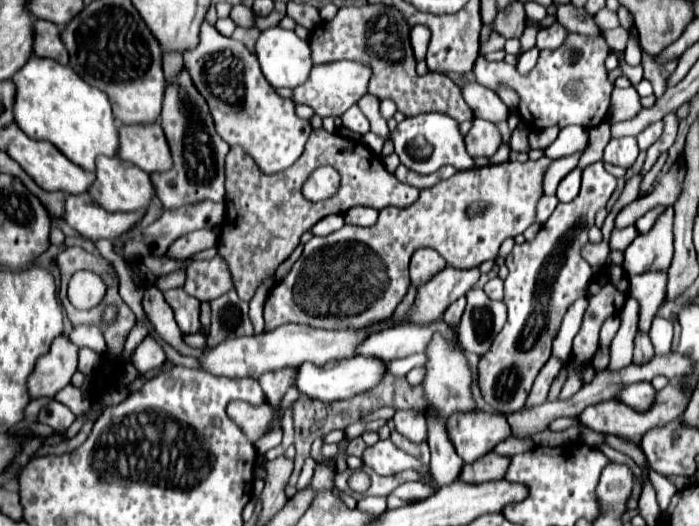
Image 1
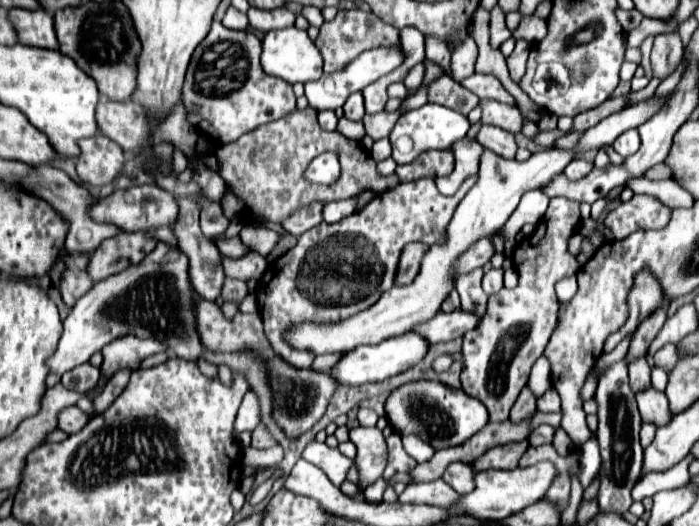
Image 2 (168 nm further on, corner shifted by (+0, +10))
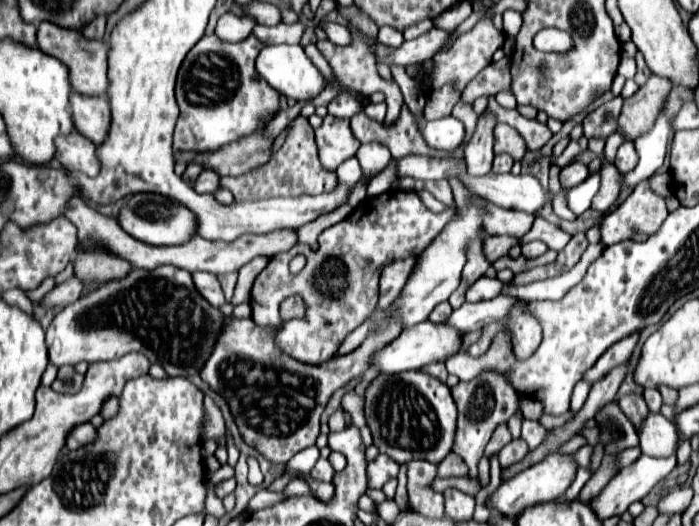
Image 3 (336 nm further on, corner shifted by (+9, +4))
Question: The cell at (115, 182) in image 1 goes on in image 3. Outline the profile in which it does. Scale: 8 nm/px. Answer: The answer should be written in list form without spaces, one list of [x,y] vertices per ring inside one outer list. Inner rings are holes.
[[[63,135],[57,139],[57,155],[55,159],[67,169],[67,171],[79,171],[87,177],[95,177],[99,173],[99,161],[95,157],[95,145],[85,139],[83,135]]]

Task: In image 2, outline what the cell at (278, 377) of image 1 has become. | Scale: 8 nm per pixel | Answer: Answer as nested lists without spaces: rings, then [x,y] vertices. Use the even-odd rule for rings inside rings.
[[[478,175],[468,177],[450,197],[442,195],[430,177],[400,183],[386,193],[378,193],[362,211],[356,211],[332,225],[320,223],[302,233],[296,247],[272,261],[256,285],[264,335],[274,353],[294,369],[308,369],[314,355],[310,351],[286,349],[282,331],[300,321],[342,321],[374,305],[374,301],[378,301],[378,297],[394,285],[398,257],[408,241],[438,241],[442,245],[452,213],[460,199],[468,193],[468,187],[476,183],[476,177]]]

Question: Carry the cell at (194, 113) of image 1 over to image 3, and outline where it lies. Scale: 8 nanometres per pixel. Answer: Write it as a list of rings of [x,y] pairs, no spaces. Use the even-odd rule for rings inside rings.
[[[193,273],[193,281],[199,289],[199,293],[213,305],[213,307],[221,307],[225,303],[225,295],[221,291],[221,285],[217,281],[215,275],[211,273]]]

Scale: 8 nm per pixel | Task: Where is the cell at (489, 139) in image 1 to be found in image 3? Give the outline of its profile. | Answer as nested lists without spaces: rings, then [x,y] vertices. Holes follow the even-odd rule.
[[[495,155],[493,173],[509,173],[513,167],[513,159],[509,155]]]

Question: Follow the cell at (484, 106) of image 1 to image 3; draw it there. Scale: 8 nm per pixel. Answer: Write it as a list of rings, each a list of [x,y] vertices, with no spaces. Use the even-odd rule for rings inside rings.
[[[499,123],[495,127],[495,153],[507,153],[513,157],[513,161],[521,161],[527,153],[527,147],[517,131]]]

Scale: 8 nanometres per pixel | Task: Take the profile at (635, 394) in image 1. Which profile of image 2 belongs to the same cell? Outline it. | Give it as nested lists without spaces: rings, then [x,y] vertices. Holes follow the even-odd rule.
[[[654,387],[642,389],[642,393],[636,393],[638,409],[642,415],[642,421],[650,421],[658,427],[666,425],[670,421],[670,409],[668,409],[668,399],[662,391],[656,391]]]

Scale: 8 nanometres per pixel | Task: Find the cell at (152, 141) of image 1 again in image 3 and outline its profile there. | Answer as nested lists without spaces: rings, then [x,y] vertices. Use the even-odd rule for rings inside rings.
[[[73,93],[69,97],[69,103],[73,111],[75,131],[91,139],[95,145],[101,145],[111,125],[109,101],[101,97],[87,97],[81,93]]]

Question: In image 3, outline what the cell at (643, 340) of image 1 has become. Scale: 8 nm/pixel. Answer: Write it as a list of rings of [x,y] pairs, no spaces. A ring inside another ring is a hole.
[[[627,395],[619,401],[619,407],[621,407],[621,411],[625,411],[625,415],[633,423],[635,431],[639,431],[641,419],[645,419],[645,415],[649,415],[649,409],[647,409],[643,397],[641,395]]]

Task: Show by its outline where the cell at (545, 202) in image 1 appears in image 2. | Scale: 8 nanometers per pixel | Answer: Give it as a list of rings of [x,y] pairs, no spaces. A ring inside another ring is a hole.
[[[534,189],[522,195],[520,205],[516,207],[516,211],[510,215],[510,219],[506,221],[506,227],[502,227],[502,235],[504,235],[504,253],[506,257],[512,255],[514,247],[516,247],[516,235],[520,233],[520,229],[526,223],[538,223],[546,209],[548,209],[548,197],[542,193],[542,189]]]

